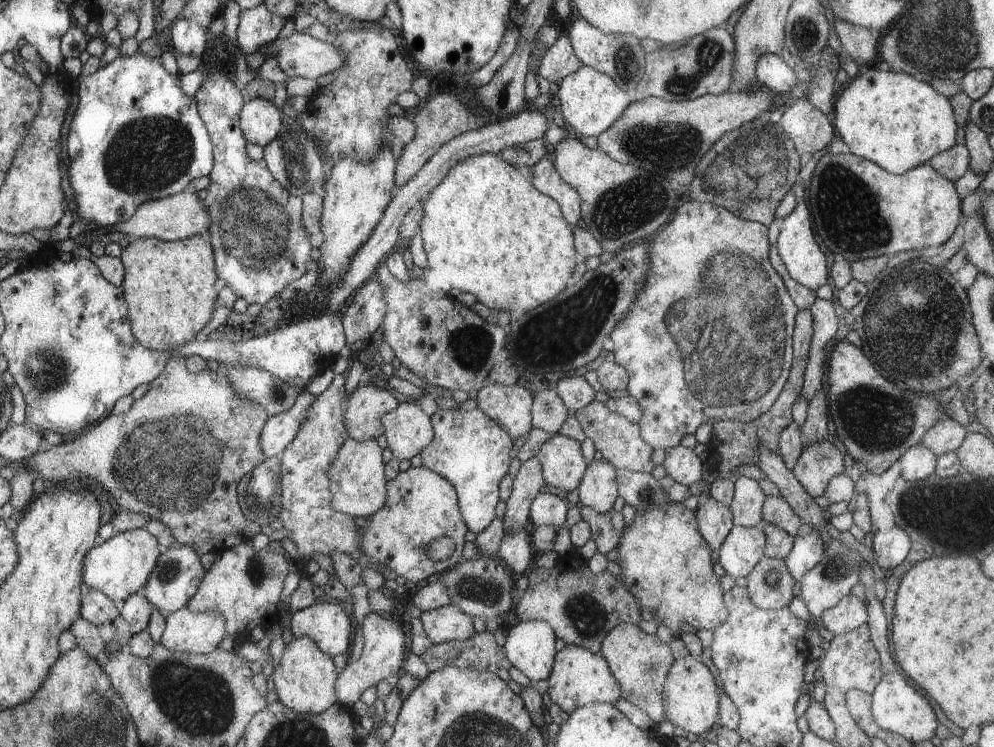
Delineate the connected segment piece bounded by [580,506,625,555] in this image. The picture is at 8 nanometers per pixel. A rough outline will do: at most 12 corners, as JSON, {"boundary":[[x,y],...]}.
{"boundary":[[581,506],[602,554],[614,550],[625,527],[620,511]]}

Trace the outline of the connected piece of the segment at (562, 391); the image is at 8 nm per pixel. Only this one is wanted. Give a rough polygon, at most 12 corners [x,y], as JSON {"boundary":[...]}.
{"boundary":[[568,376],[554,389],[567,409],[594,401],[598,386],[588,376]]}

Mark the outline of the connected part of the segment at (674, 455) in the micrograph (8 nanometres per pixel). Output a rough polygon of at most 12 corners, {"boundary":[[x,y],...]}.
{"boundary":[[694,449],[667,450],[662,465],[674,482],[689,487],[704,481]]}

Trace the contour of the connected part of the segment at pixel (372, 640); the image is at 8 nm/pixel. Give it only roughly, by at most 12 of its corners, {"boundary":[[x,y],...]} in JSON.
{"boundary":[[368,613],[362,654],[337,682],[352,709],[366,688],[396,677],[406,634],[390,616]]}

